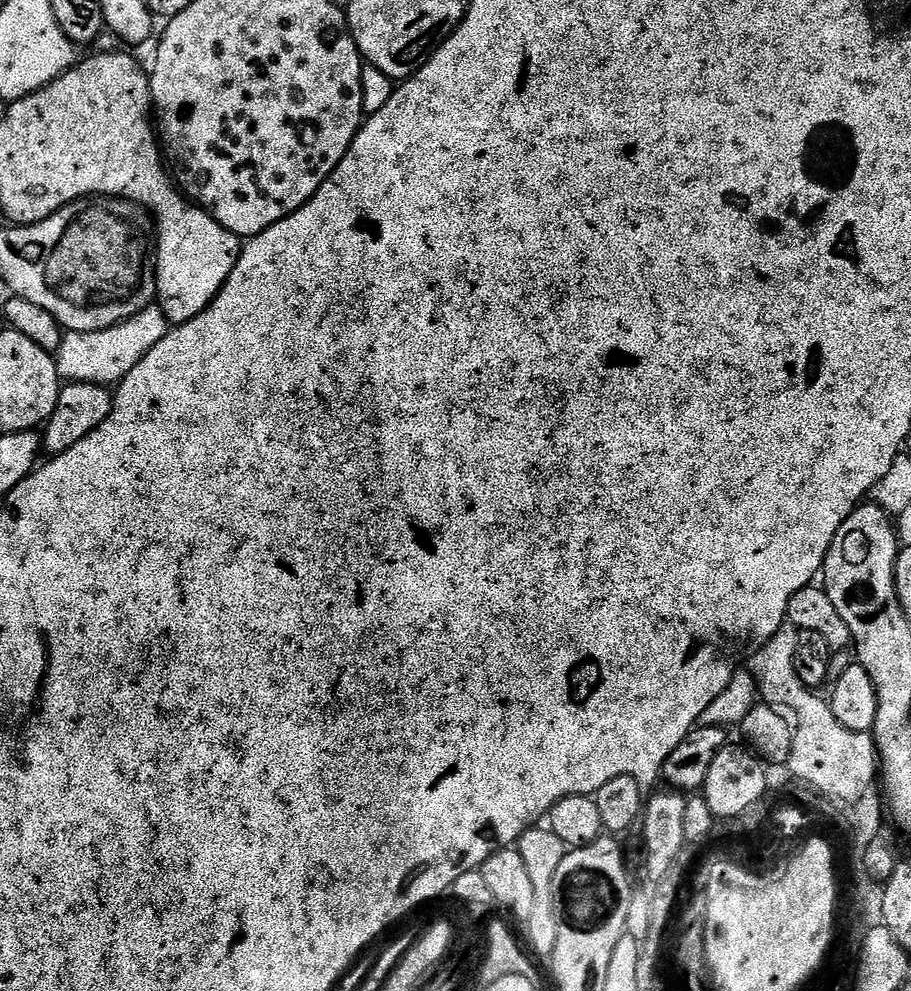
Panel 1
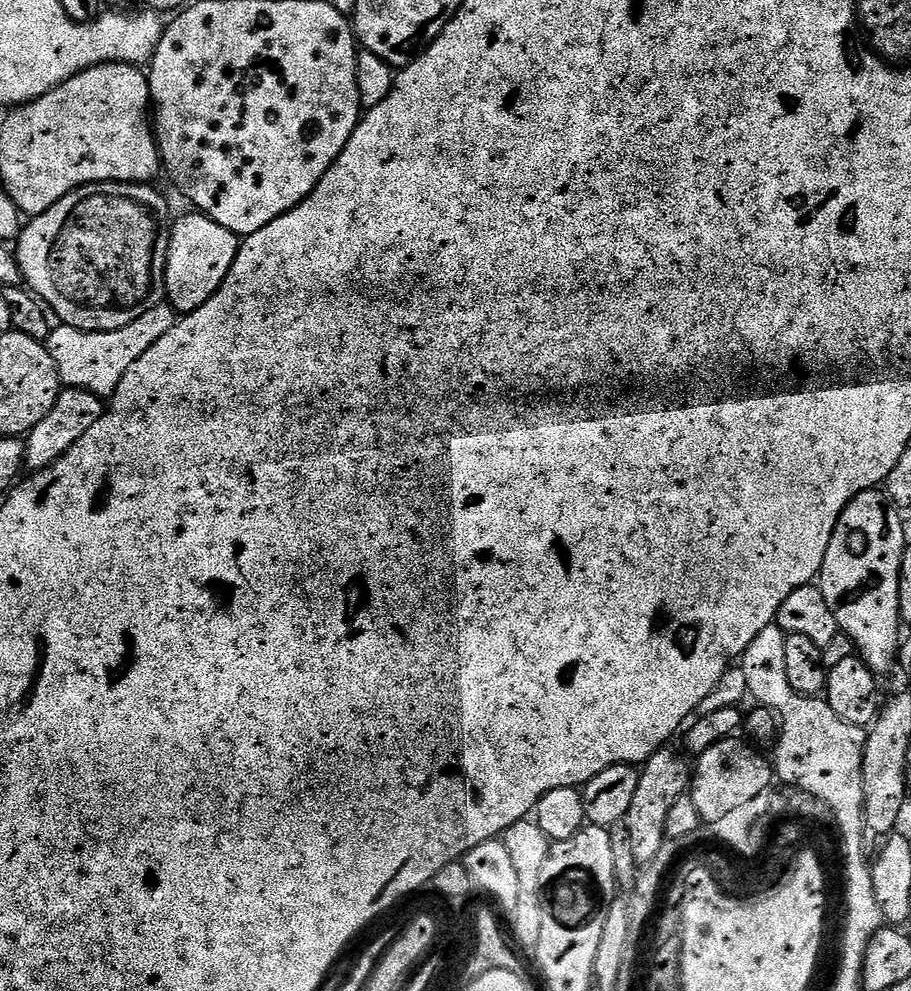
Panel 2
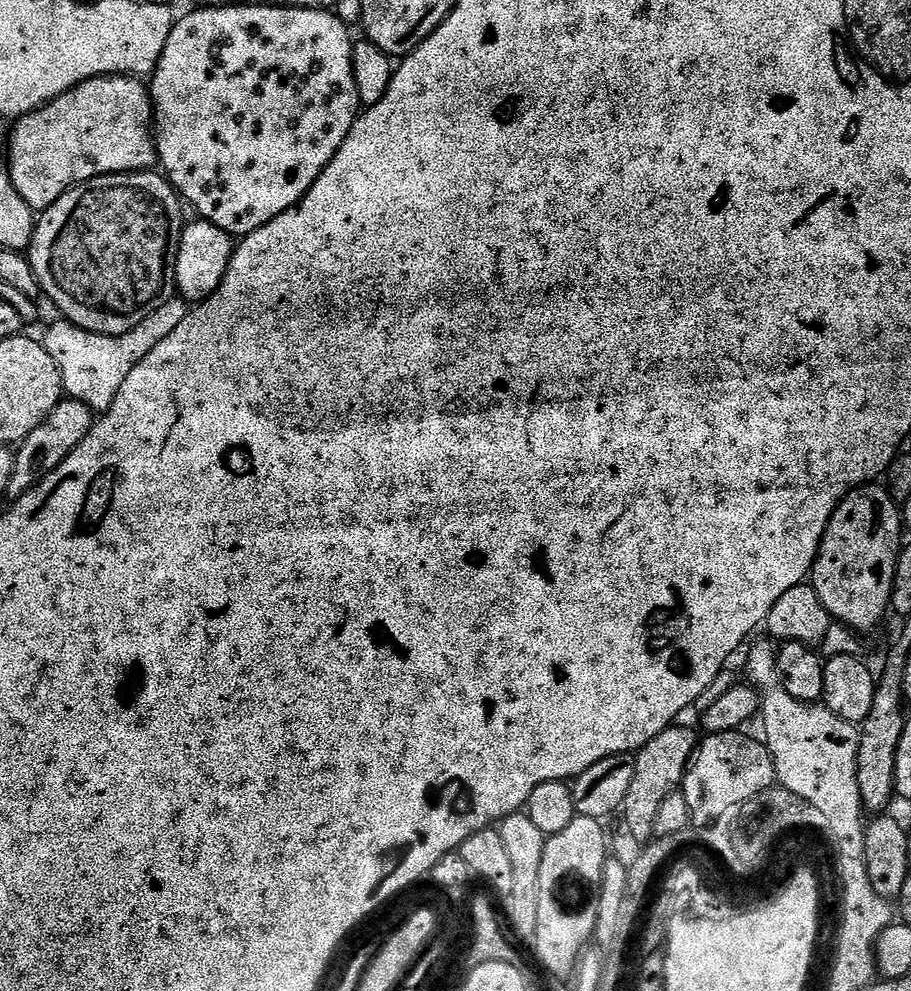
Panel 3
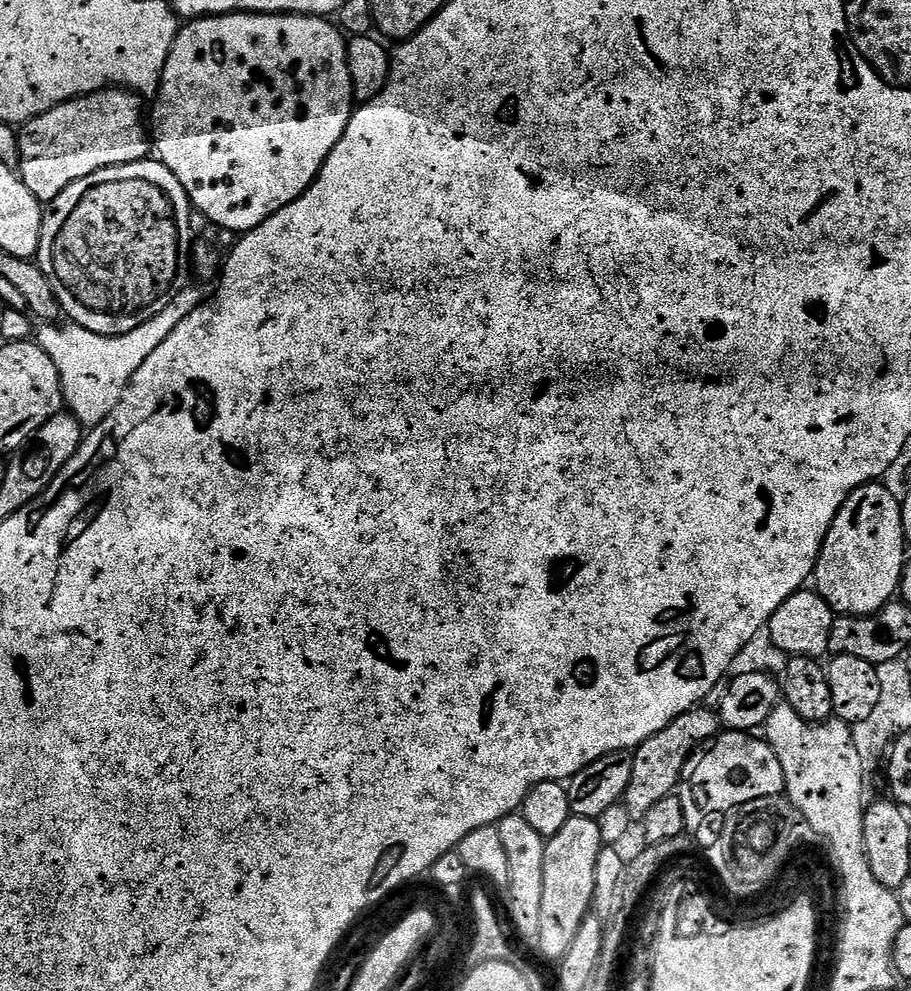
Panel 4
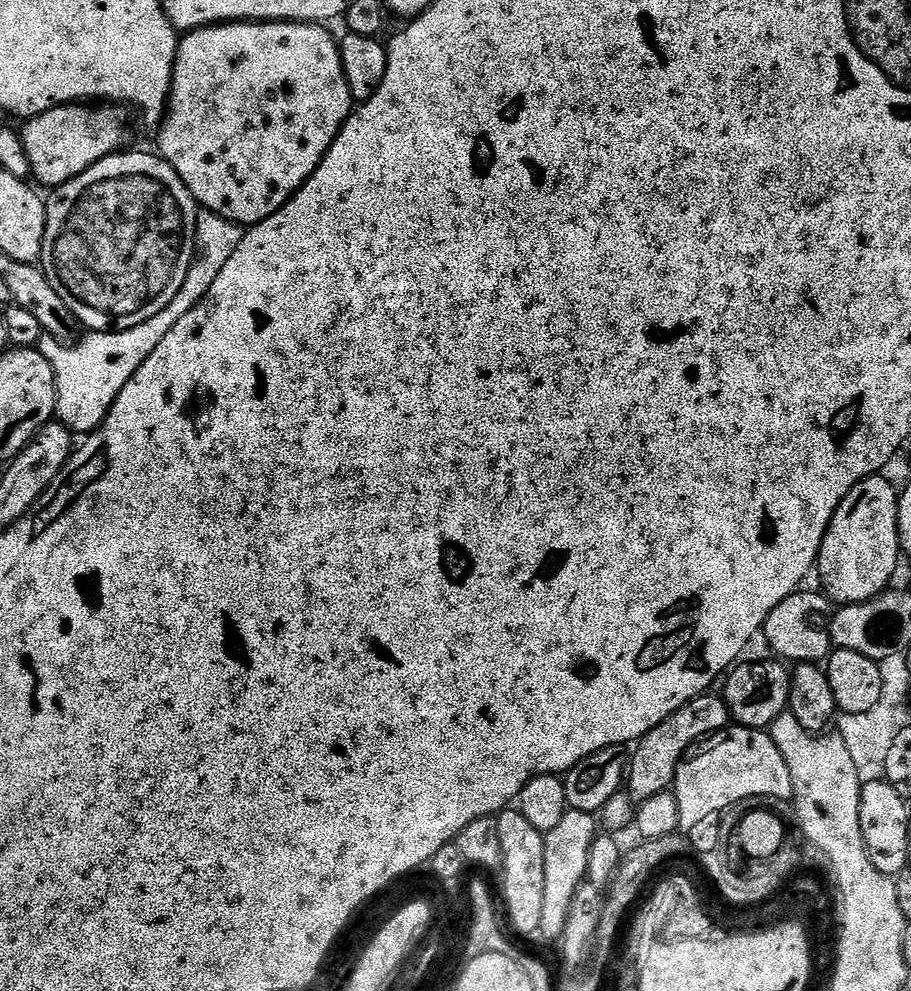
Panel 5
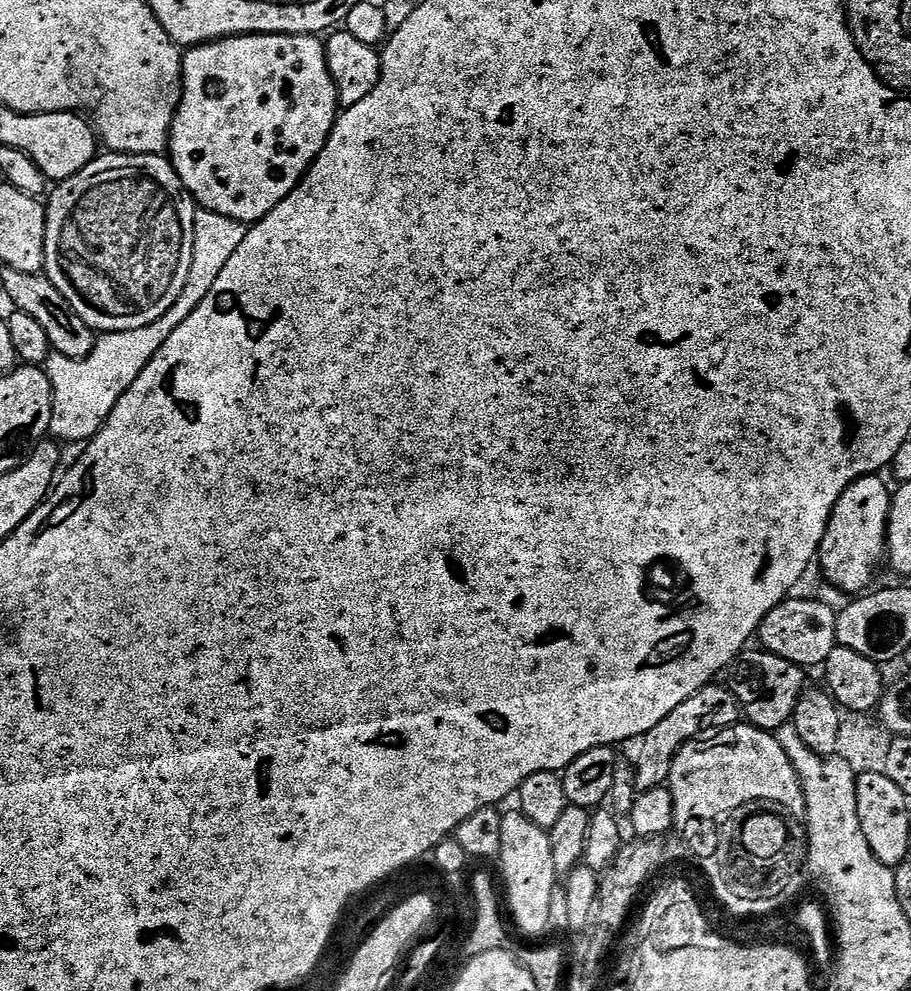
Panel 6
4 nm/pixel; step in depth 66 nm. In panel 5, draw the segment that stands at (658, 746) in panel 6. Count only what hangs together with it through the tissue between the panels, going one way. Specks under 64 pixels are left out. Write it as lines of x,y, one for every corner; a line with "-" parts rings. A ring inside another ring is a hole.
705,694
686,702
686,706
670,714
670,718
666,718
654,730
640,737
635,745
636,757
631,757
630,775
626,780
626,791
635,805
652,798
654,794
669,791
675,785
676,771
688,749
701,738
707,738
713,732
729,727
730,713
727,702
723,695
712,695

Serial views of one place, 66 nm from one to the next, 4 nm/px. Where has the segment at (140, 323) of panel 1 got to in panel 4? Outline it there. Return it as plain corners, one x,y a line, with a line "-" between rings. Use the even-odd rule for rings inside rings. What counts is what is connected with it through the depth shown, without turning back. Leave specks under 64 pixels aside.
185,286
173,298
170,306
166,306
166,310
162,310
162,314
154,314
154,318
150,318
150,322
146,322
121,336
94,334
94,330
86,330
71,322
41,323
35,329
34,340
42,350
46,350
46,354
50,354
50,362
54,362
54,366
58,366
58,378
62,386
67,411
77,416
80,423
85,426
101,424
112,413
114,406
118,406
126,386
138,370
138,366
142,366
142,362
146,362
146,358
150,358
150,354
154,354
154,350
158,350
158,346
162,346
162,342
166,342
166,338
170,338
170,334
174,334
174,326
178,326
178,322
182,322
182,318
189,316
195,308
199,308
201,303
202,295
200,296
199,290

